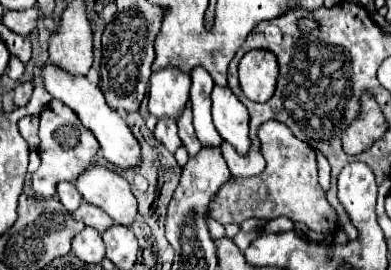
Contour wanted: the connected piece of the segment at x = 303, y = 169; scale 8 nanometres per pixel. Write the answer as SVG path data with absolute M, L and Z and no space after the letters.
M266 121L258 129L258 139L264 151L266 169L256 177L242 178L231 176L220 189L218 195L212 197L208 205L208 217L218 223L242 223L246 219L276 219L288 217L292 221L306 223L308 229L318 233L336 231L334 209L326 201L322 187L318 185L318 165L314 149L300 141L286 125L280 121Z

